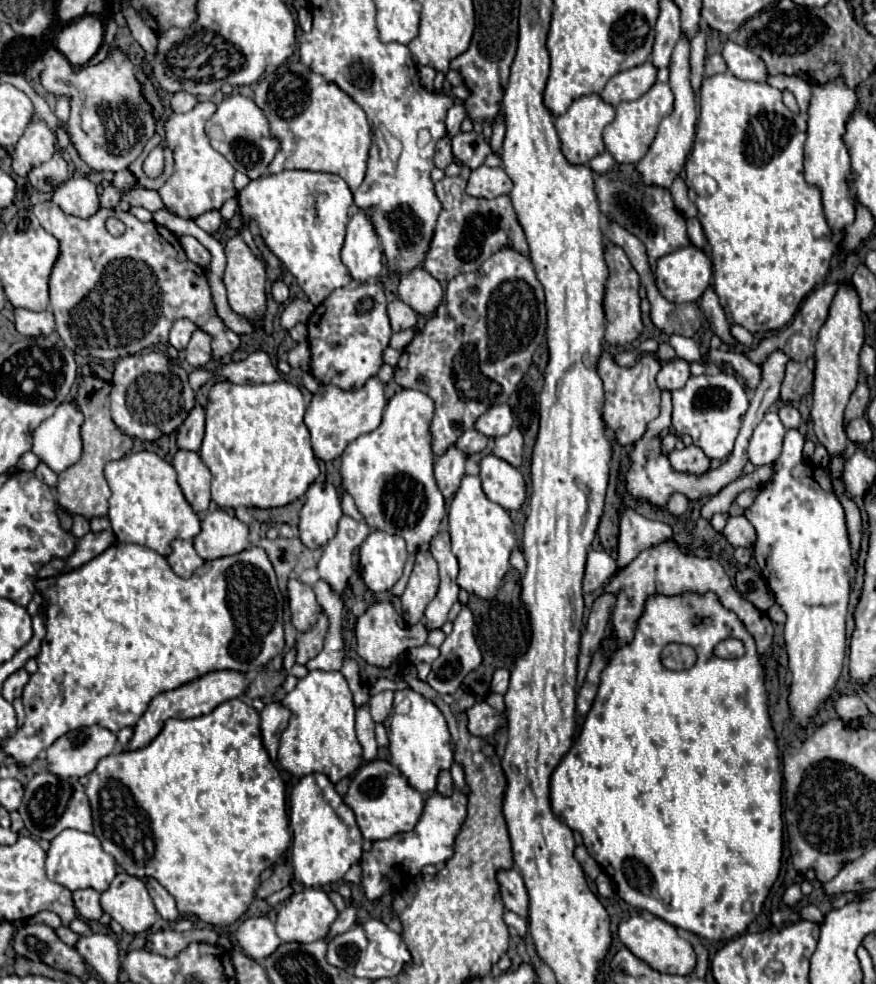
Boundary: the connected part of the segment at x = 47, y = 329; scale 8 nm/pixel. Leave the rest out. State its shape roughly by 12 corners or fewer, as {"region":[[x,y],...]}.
{"region":[[15,308],[21,336],[49,336],[55,320],[49,310]]}

